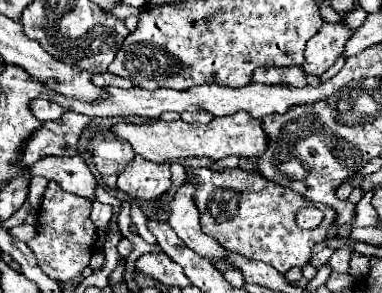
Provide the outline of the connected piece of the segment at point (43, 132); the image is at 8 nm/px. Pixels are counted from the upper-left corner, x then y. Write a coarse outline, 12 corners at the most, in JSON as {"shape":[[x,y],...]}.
{"shape":[[66,112],[42,126],[24,146],[24,162],[76,156],[92,118]]}

